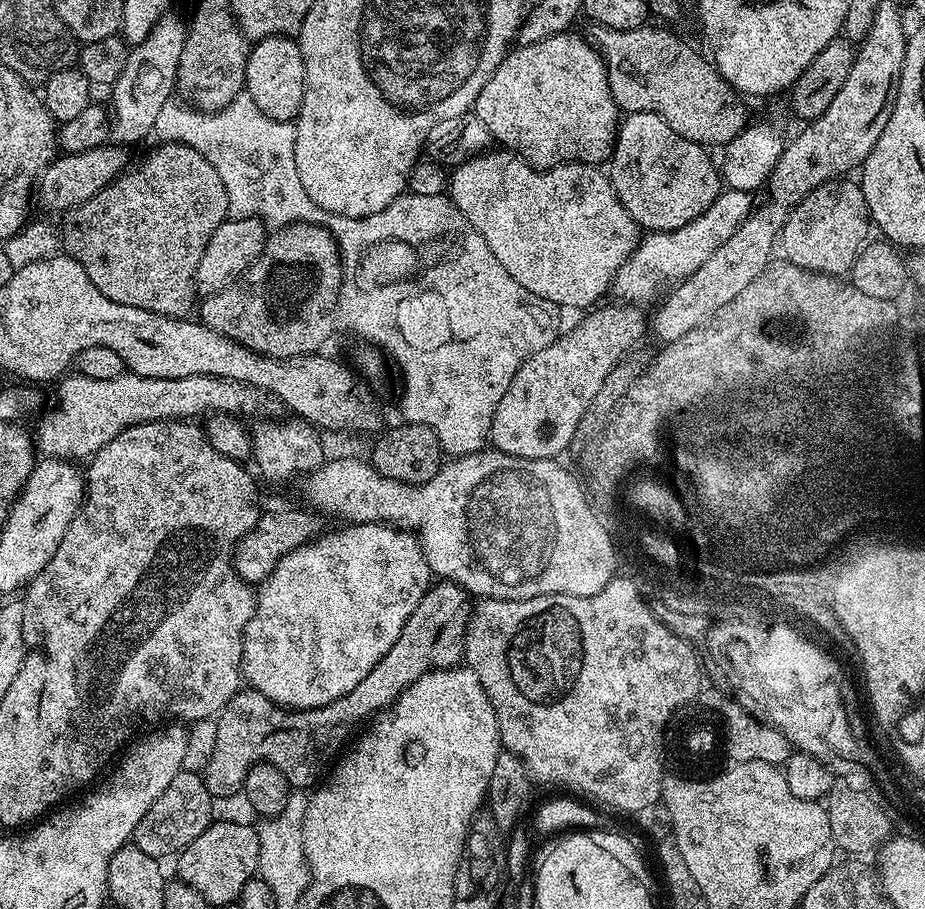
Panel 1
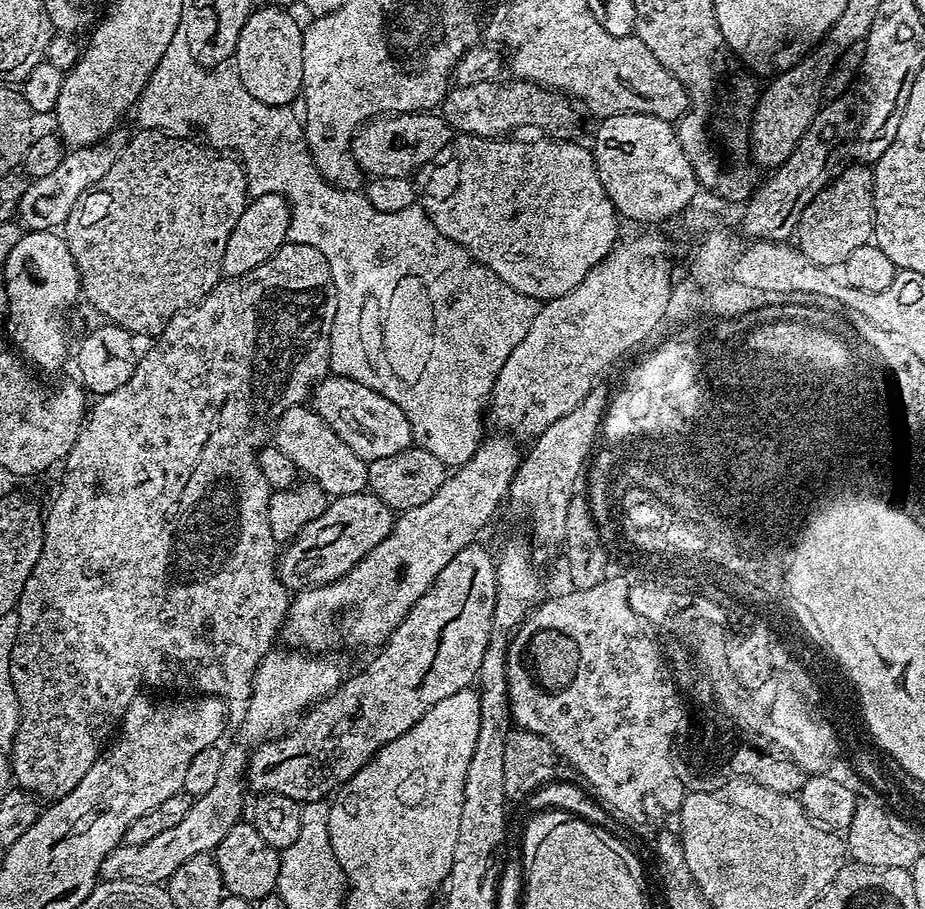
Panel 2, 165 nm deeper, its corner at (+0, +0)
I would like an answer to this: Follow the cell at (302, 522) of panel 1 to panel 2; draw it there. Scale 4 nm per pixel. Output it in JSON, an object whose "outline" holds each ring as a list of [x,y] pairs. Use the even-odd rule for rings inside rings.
{"outline":[[[371,491],[335,497],[327,510],[314,518],[314,522],[301,528],[300,533],[279,553],[281,582],[289,590],[303,590],[342,578],[392,533],[393,523],[393,509],[372,495]]]}

